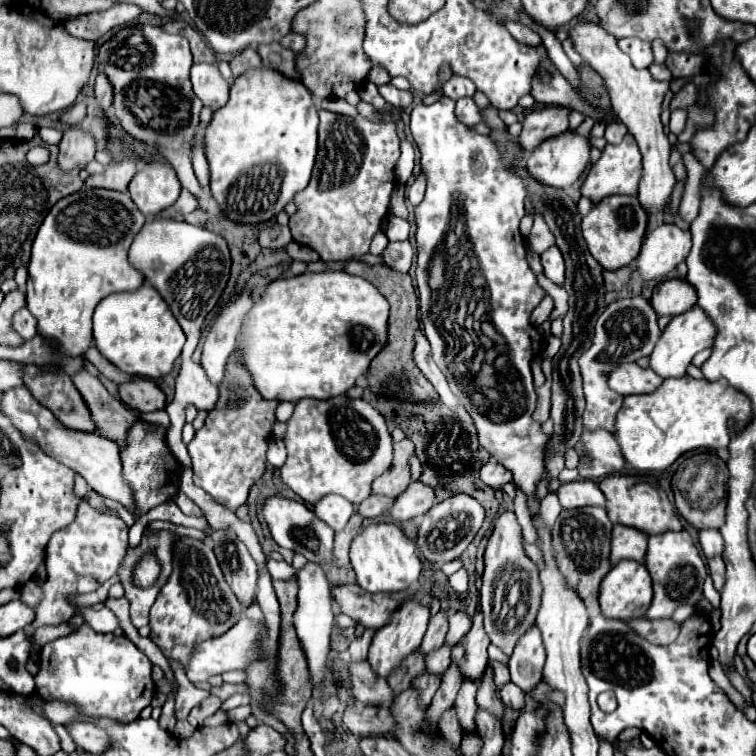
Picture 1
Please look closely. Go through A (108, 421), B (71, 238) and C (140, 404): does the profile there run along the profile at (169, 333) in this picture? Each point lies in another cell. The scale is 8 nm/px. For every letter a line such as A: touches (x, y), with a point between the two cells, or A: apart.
A: apart
B: touches (104, 298)
C: touches (144, 377)

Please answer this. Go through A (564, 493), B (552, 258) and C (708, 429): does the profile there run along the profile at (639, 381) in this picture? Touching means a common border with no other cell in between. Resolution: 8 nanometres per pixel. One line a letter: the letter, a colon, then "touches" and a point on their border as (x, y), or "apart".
A: apart
B: apart
C: touches (646, 392)

